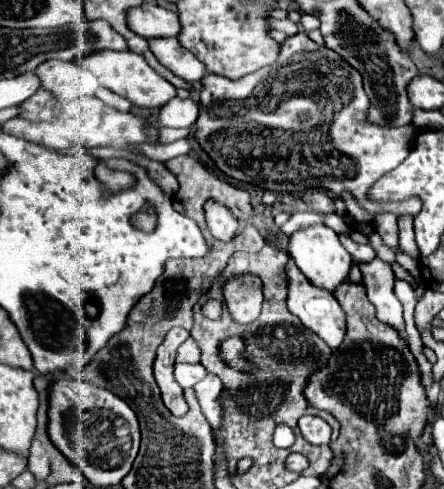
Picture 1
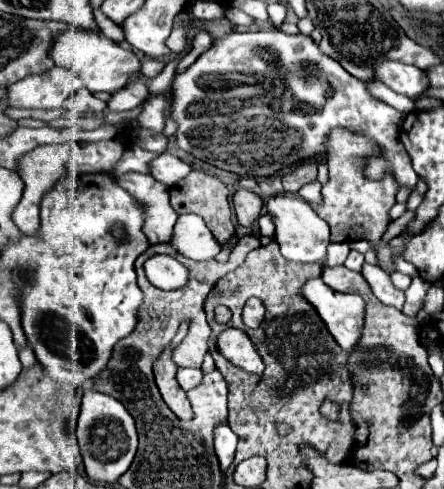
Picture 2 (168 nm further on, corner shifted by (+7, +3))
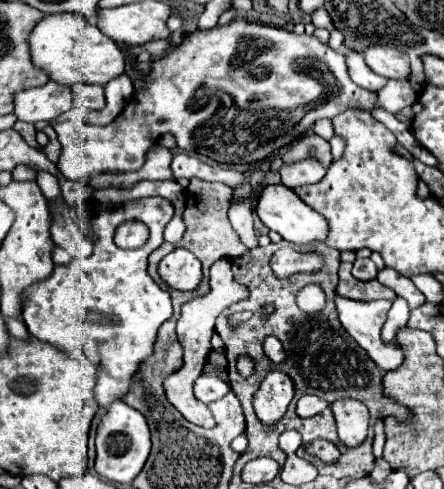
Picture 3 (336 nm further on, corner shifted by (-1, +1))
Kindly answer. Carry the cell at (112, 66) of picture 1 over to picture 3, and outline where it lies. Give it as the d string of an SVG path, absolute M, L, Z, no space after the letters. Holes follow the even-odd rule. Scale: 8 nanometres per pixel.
M68 12L44 14L40 24L32 28L28 36L28 46L32 64L46 72L50 80L64 86L72 86L78 82L104 86L124 72L124 52L116 46L114 40L104 36L96 24L84 20L84 16Z

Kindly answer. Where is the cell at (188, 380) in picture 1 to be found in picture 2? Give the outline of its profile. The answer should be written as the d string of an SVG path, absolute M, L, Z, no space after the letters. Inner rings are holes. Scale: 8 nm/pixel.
M178 368L176 380L178 380L178 384L180 384L182 390L190 390L192 386L200 384L202 370L198 370L198 368Z

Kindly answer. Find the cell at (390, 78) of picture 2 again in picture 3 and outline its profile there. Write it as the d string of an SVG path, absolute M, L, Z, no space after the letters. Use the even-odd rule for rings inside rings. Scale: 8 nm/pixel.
M372 46L364 50L366 64L384 78L408 78L410 60L404 52L390 46Z

